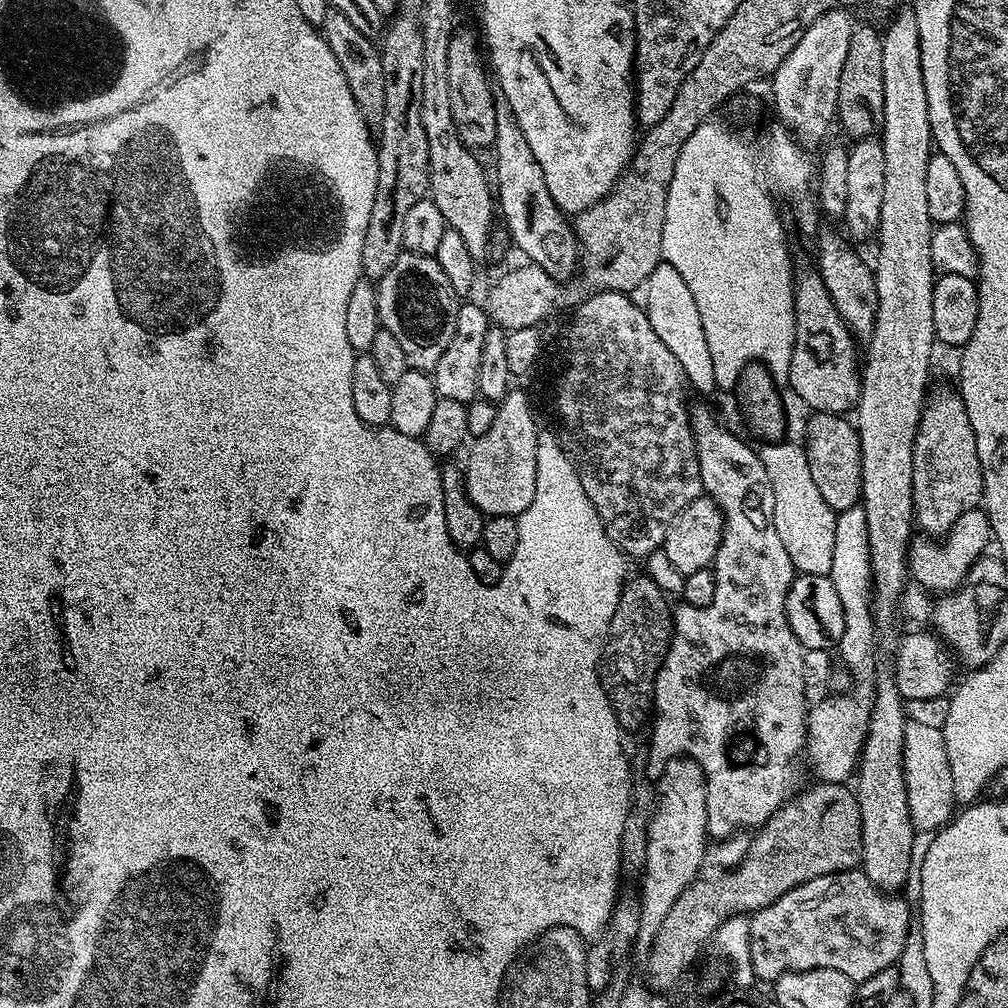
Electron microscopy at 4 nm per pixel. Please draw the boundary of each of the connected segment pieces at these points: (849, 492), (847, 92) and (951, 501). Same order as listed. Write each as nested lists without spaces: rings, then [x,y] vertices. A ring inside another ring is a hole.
[[[817,411],[811,415],[804,428],[802,447],[810,466],[810,475],[814,477],[814,486],[818,486],[818,494],[822,494],[826,506],[839,514],[861,503],[862,446],[855,423],[847,415]]]
[[[864,24],[853,27],[850,50],[846,50],[846,62],[842,66],[842,82],[838,86],[836,114],[852,138],[872,138],[881,131],[884,123],[884,87],[882,86],[881,29]],[[876,132],[876,133],[875,133]]]
[[[940,388],[934,392],[924,401],[920,430],[914,438],[912,510],[915,527],[921,533],[943,538],[966,510],[981,507],[984,483],[982,462],[978,462],[978,442],[974,442],[974,426],[970,426],[970,414],[966,414],[959,391]]]

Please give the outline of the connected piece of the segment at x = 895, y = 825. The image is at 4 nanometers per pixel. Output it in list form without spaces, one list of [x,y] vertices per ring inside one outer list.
[[[877,675],[868,733],[854,776],[856,801],[862,814],[862,871],[874,886],[889,894],[899,893],[908,875],[913,875],[912,843],[918,839],[910,818],[904,777],[904,728],[910,723],[909,717],[904,717],[904,707],[906,701],[900,695],[895,675]]]

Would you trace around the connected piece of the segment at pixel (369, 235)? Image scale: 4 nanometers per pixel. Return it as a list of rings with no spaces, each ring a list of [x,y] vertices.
[[[397,11],[390,23],[383,29],[378,47],[382,62],[382,73],[385,78],[385,110],[381,115],[378,127],[380,140],[376,144],[376,161],[378,162],[378,182],[374,194],[374,208],[370,210],[370,226],[362,236],[362,258],[360,271],[369,281],[379,281],[380,277],[390,270],[400,253],[404,251],[402,242],[402,221],[414,202],[425,199],[428,191],[428,143],[426,130],[422,130],[422,34],[417,13]]]

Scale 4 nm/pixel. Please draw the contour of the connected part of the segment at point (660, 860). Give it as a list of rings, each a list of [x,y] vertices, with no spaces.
[[[676,757],[668,762],[657,783],[656,794],[648,823],[646,862],[640,876],[642,888],[638,890],[638,934],[633,940],[632,958],[640,964],[647,963],[659,927],[678,895],[699,875],[698,870],[703,867],[709,839],[705,774],[696,760]]]

